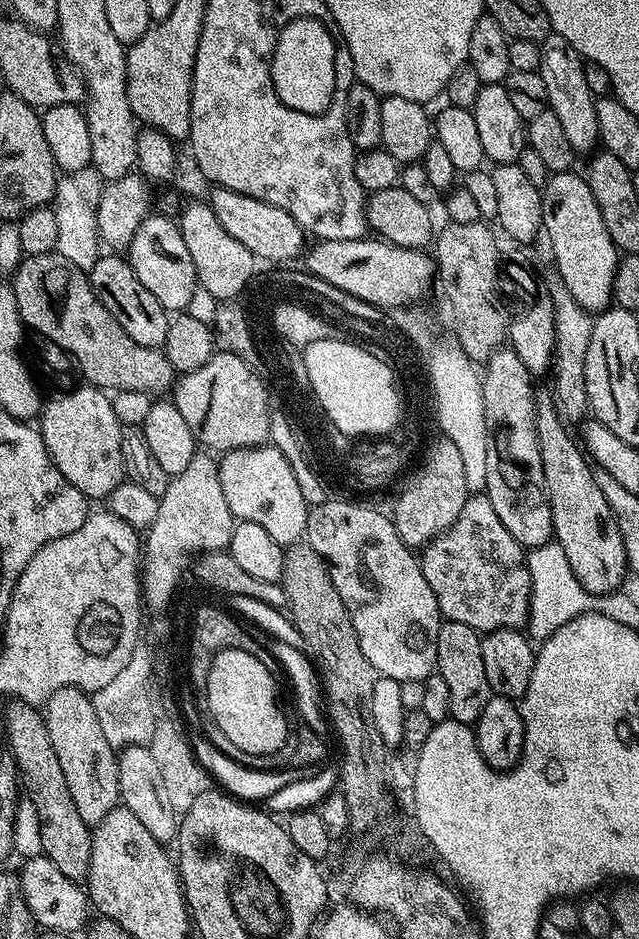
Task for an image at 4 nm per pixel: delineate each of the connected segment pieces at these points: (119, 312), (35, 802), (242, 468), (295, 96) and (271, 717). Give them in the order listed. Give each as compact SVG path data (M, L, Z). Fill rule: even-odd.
M101 254L93 268L87 271L94 294L100 299L102 306L106 306L106 310L110 310L110 314L118 318L118 326L122 326L122 330L126 330L126 334L130 334L134 342L160 348L166 338L170 314L158 302L158 298L154 298L154 294L150 294L150 290L146 290L142 282L138 282L138 274L134 274L132 265L123 255L108 255L112 256Z
M13 699L4 708L4 728L8 731L6 747L16 759L16 770L22 781L22 788L28 791L30 807L35 810L38 826L42 834L42 853L66 874L66 878L77 882L88 879L90 870L90 846L92 834L90 826L82 822L78 810L74 807L74 798L70 798L70 786L66 786L66 777L50 746L50 734L46 730L43 711L37 705L27 704Z
M271 446L259 448L236 448L223 453L218 460L222 478L222 494L226 494L226 506L240 522L254 522L282 546L305 539L308 531L310 505L302 498L298 478L290 470L290 462Z
M292 22L291 26L286 26L286 34L282 34L282 38L276 38L274 46L276 52L276 60L274 60L274 72L270 72L270 80L274 86L274 92L282 94L282 98L300 110L312 110L316 115L316 110L325 112L326 106L330 106L330 102L338 102L342 99L340 90L340 58L334 58L332 48L336 46L336 40L332 38L334 34L340 32L330 32L326 30L326 26L320 26L316 22Z
M227 648L213 656L202 693L208 699L206 707L218 722L227 743L255 756L274 754L284 747L290 723L276 701L276 682L277 677L266 670L262 662L246 654L246 650Z

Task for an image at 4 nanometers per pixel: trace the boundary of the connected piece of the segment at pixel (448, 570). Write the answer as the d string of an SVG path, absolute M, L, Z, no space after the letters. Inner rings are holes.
M469 495L454 526L424 546L420 561L443 619L461 622L481 634L527 625L532 583L526 554L499 521L488 496Z

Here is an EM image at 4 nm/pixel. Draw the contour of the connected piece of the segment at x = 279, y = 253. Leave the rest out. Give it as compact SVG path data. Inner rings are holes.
M213 187L211 191L210 203L214 218L218 218L218 222L222 222L222 230L226 230L230 238L242 242L242 246L246 246L246 250L250 250L257 261L292 260L296 255L297 259L305 251L306 233L298 226L298 222L294 222L294 218L290 218L290 214L286 214L286 210L246 194L238 194L229 188Z

